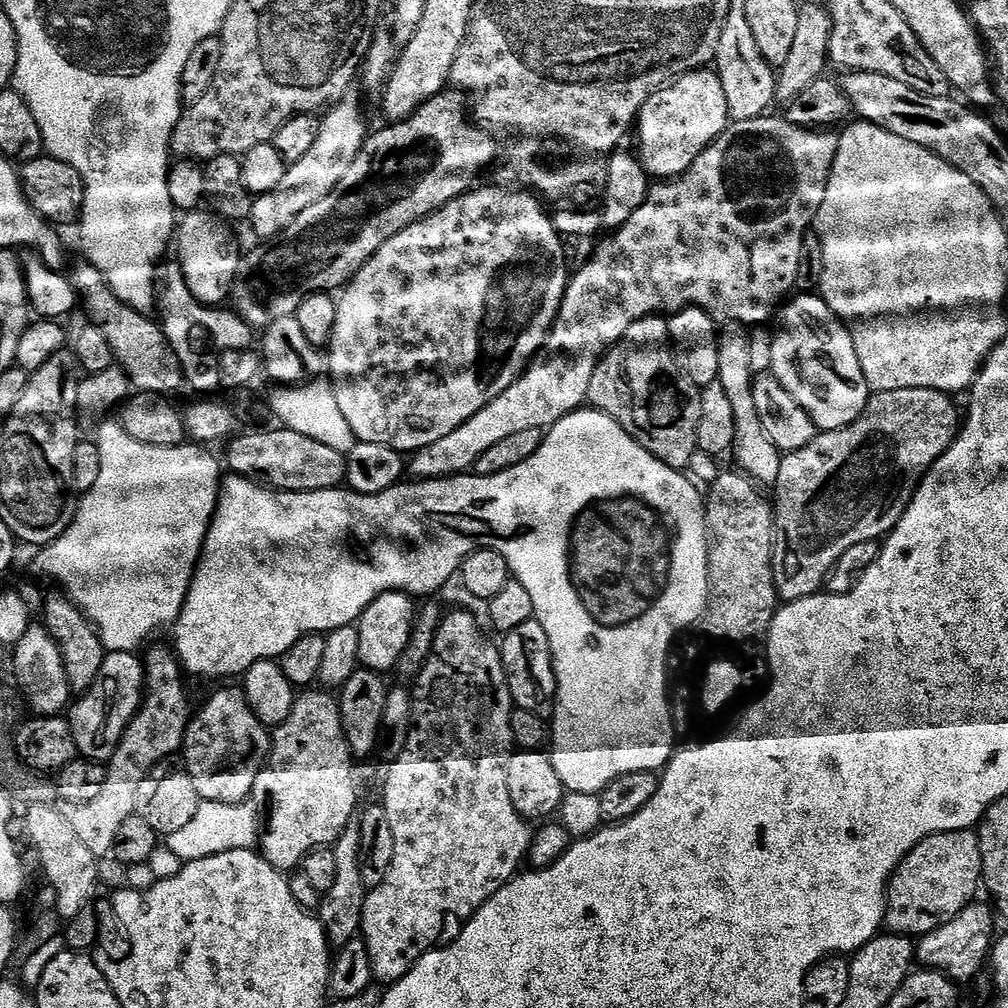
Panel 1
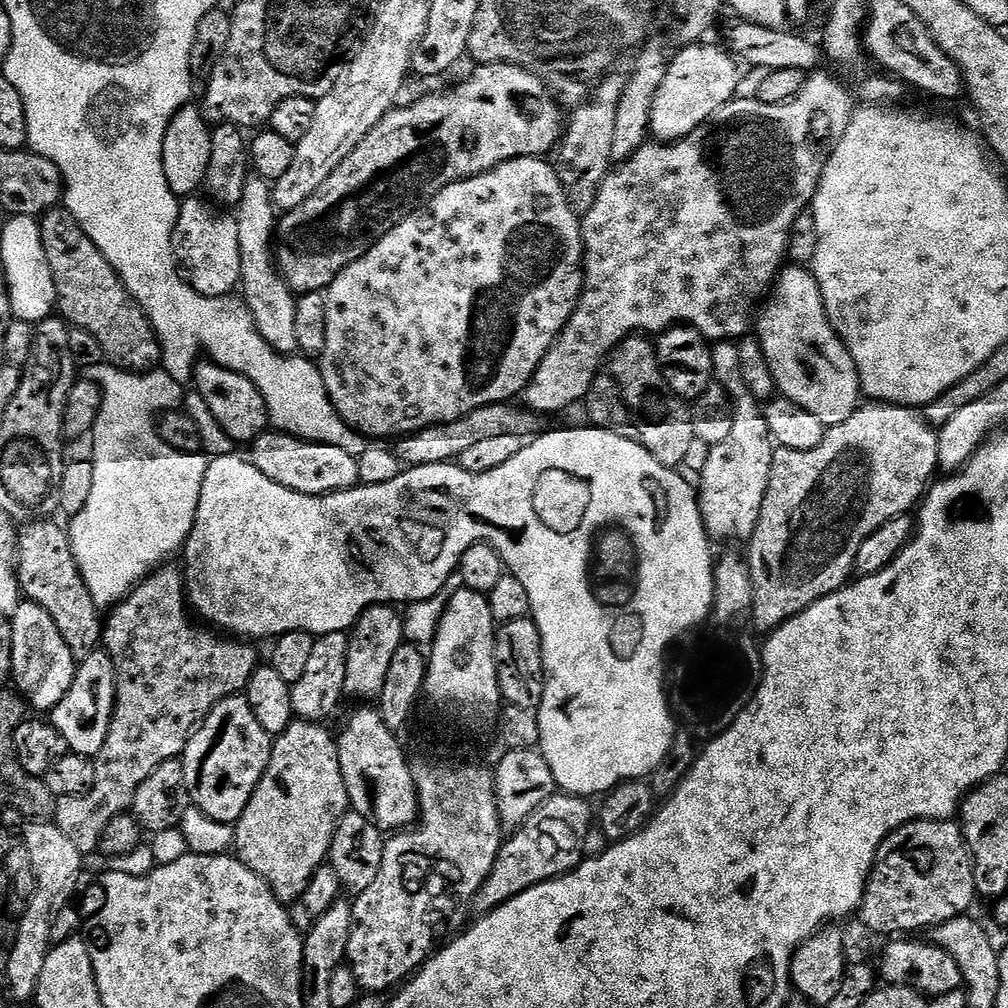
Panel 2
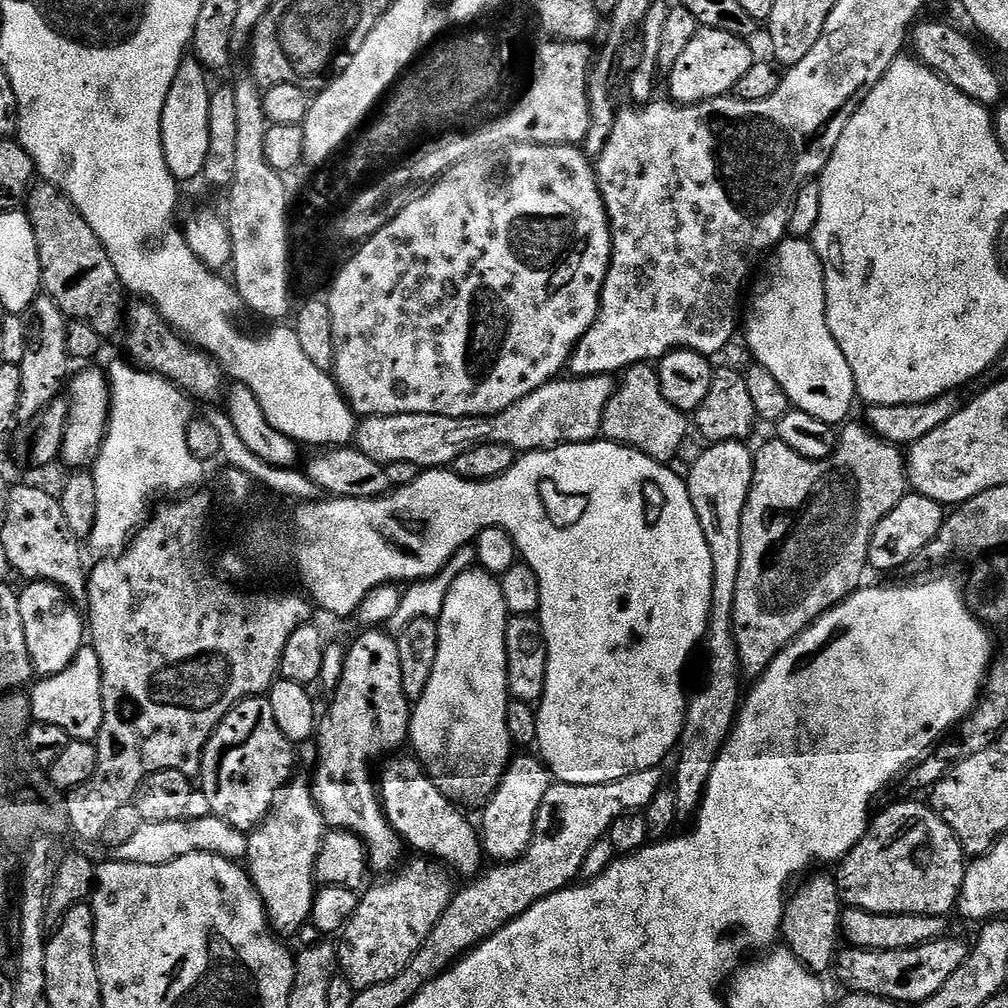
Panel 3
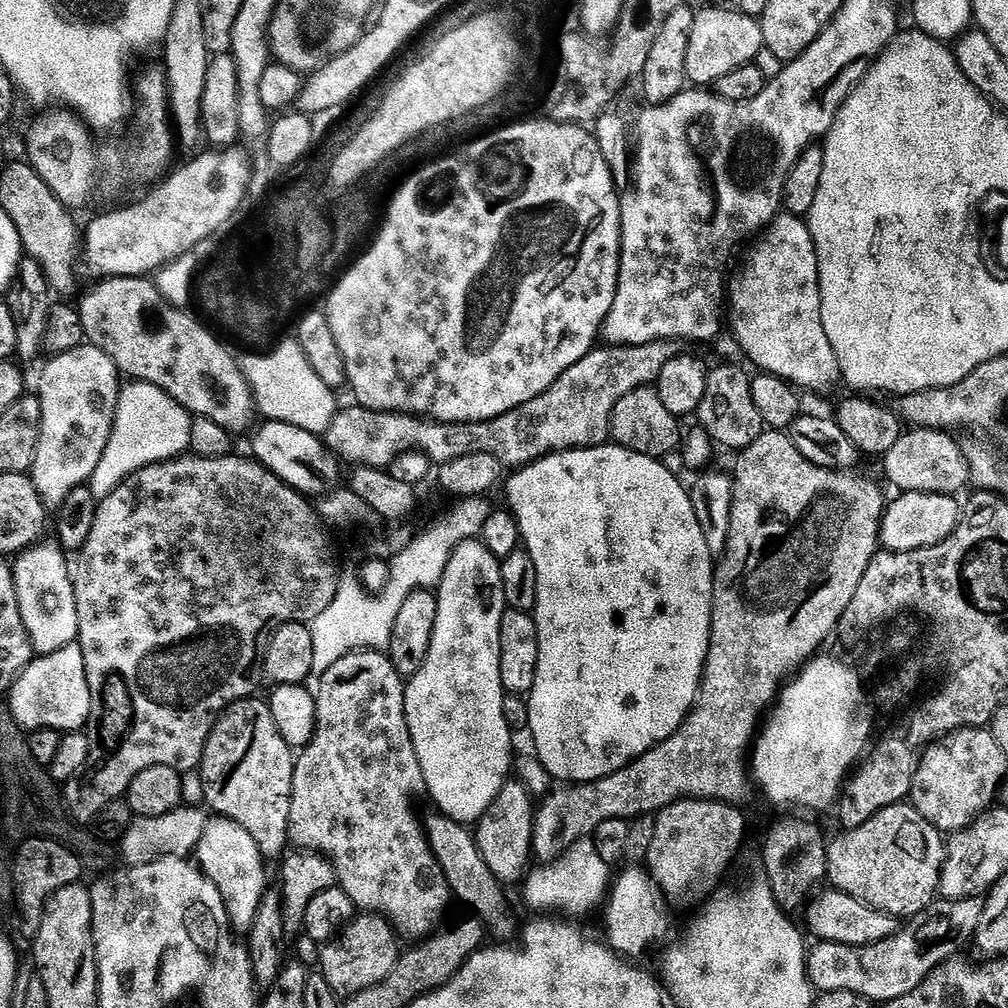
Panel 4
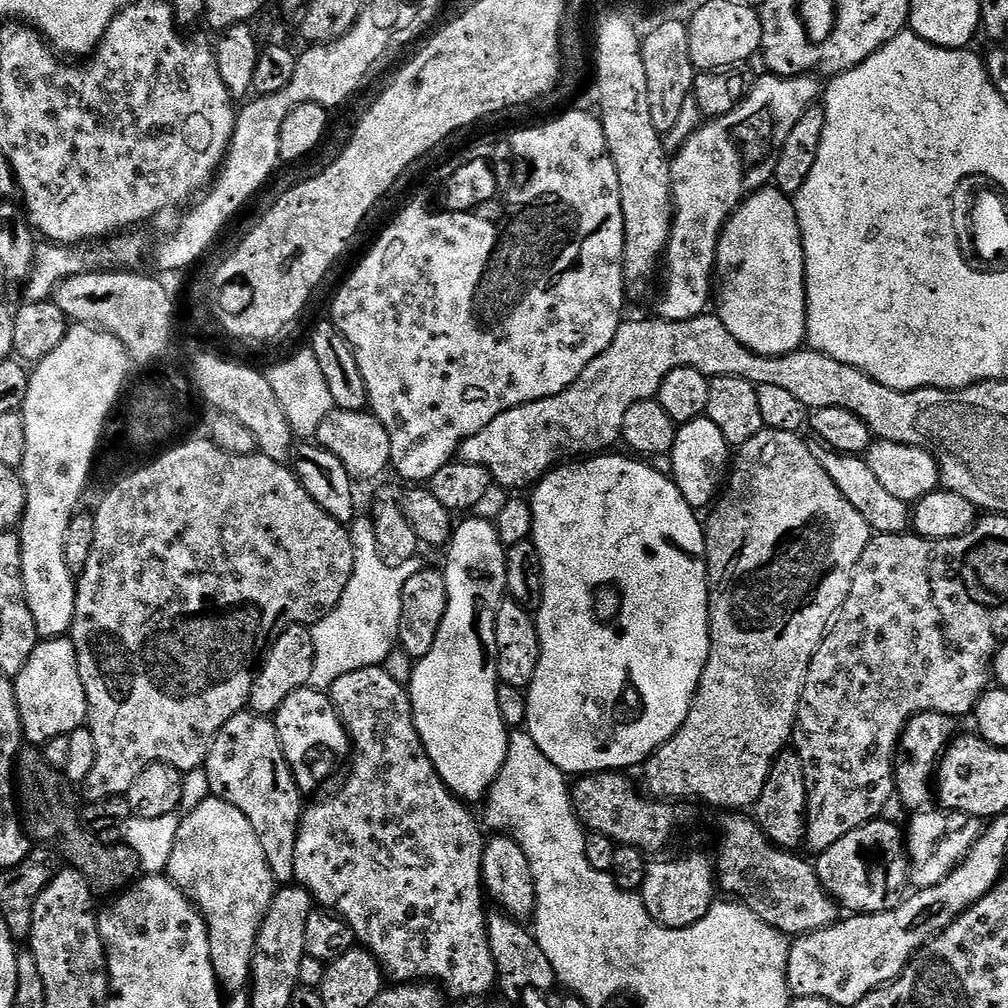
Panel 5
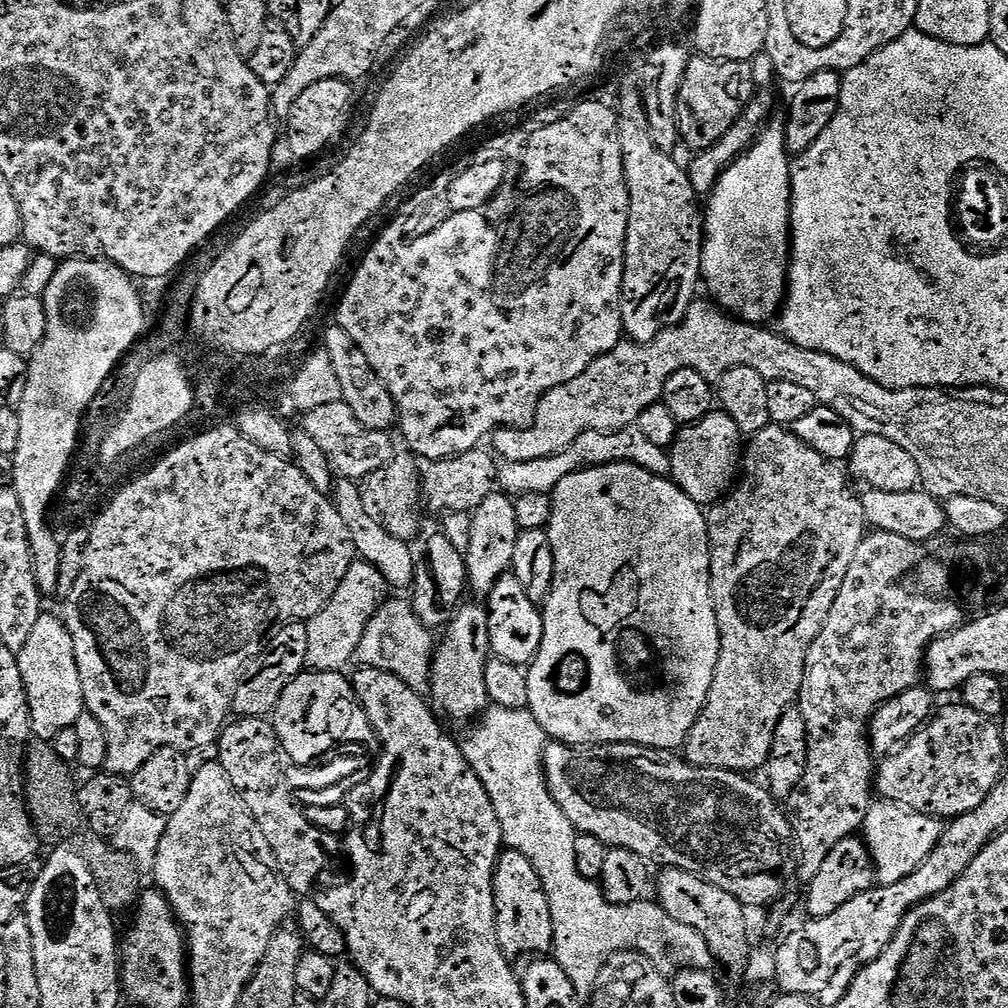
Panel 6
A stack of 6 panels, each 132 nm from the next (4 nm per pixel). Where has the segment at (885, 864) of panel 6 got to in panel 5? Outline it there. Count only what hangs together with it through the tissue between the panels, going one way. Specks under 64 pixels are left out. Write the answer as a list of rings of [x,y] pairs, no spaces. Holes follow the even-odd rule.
[[[932,811],[917,812],[911,817],[908,828],[906,824],[906,843],[917,889],[945,880],[968,857],[968,851],[976,845],[982,831],[981,817],[968,816],[965,812]]]

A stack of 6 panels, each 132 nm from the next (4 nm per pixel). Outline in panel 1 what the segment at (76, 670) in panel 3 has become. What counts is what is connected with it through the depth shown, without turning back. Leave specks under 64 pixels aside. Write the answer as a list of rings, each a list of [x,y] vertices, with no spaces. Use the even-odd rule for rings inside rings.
[[[108,652],[107,655],[104,657],[104,661],[102,662],[102,670],[98,670],[98,678],[94,678],[94,684],[90,686],[90,690],[88,692],[83,693],[79,697],[80,700],[71,705],[70,713],[72,712],[72,716],[69,715],[67,717],[68,725],[72,728],[72,734],[74,736],[74,742],[76,743],[76,750],[77,753],[83,759],[89,761],[89,762],[107,762],[111,760],[112,755],[114,754],[114,750],[118,746],[118,742],[122,738],[122,734],[126,730],[126,726],[131,722],[131,720],[134,718],[134,714],[137,712],[137,710],[140,709],[140,702],[144,695],[144,665],[142,663],[141,657],[137,655],[135,652]]]

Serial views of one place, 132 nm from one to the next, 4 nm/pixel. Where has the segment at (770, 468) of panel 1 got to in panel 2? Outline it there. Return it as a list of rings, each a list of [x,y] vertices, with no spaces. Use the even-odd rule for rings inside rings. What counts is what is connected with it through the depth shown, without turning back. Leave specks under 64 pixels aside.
[[[721,340],[712,344],[715,383],[728,393],[732,406],[730,435],[723,442],[707,449],[708,457],[700,468],[698,499],[704,529],[713,541],[751,541],[758,526],[758,514],[762,514],[762,498],[766,498],[766,486],[770,486],[770,466],[774,441],[764,417],[761,401],[755,400],[742,382],[742,365],[738,363],[738,343]]]

